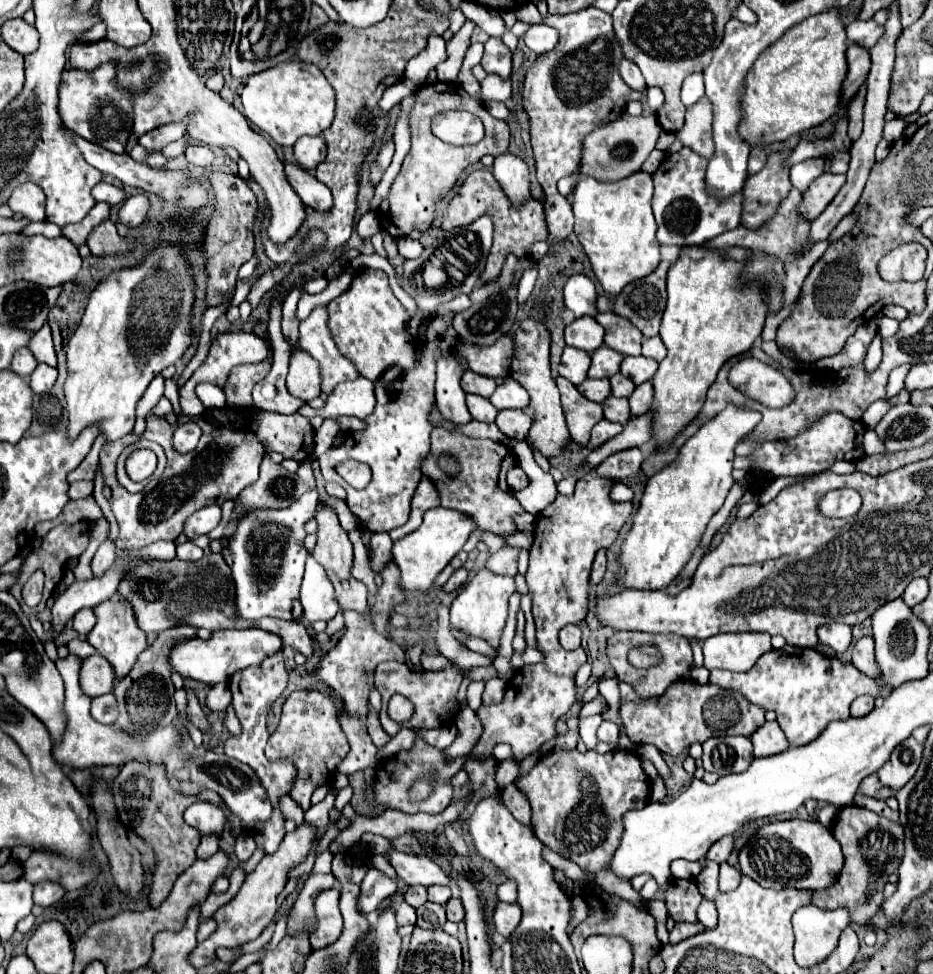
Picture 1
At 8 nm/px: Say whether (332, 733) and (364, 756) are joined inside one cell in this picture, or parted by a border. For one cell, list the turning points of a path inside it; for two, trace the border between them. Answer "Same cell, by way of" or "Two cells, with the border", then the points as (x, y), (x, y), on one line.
Two cells, with the border (337, 773), (337, 767), (339, 767), (340, 762), (343, 761), (350, 749), (346, 733), (342, 730), (339, 723), (339, 710)

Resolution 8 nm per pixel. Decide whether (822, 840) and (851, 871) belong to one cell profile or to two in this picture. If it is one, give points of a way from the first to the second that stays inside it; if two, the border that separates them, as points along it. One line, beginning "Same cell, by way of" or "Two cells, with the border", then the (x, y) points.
Two cells, with the border (811, 891), (821, 890), (834, 884), (844, 865), (844, 855), (842, 854), (840, 843), (834, 838), (831, 829)

